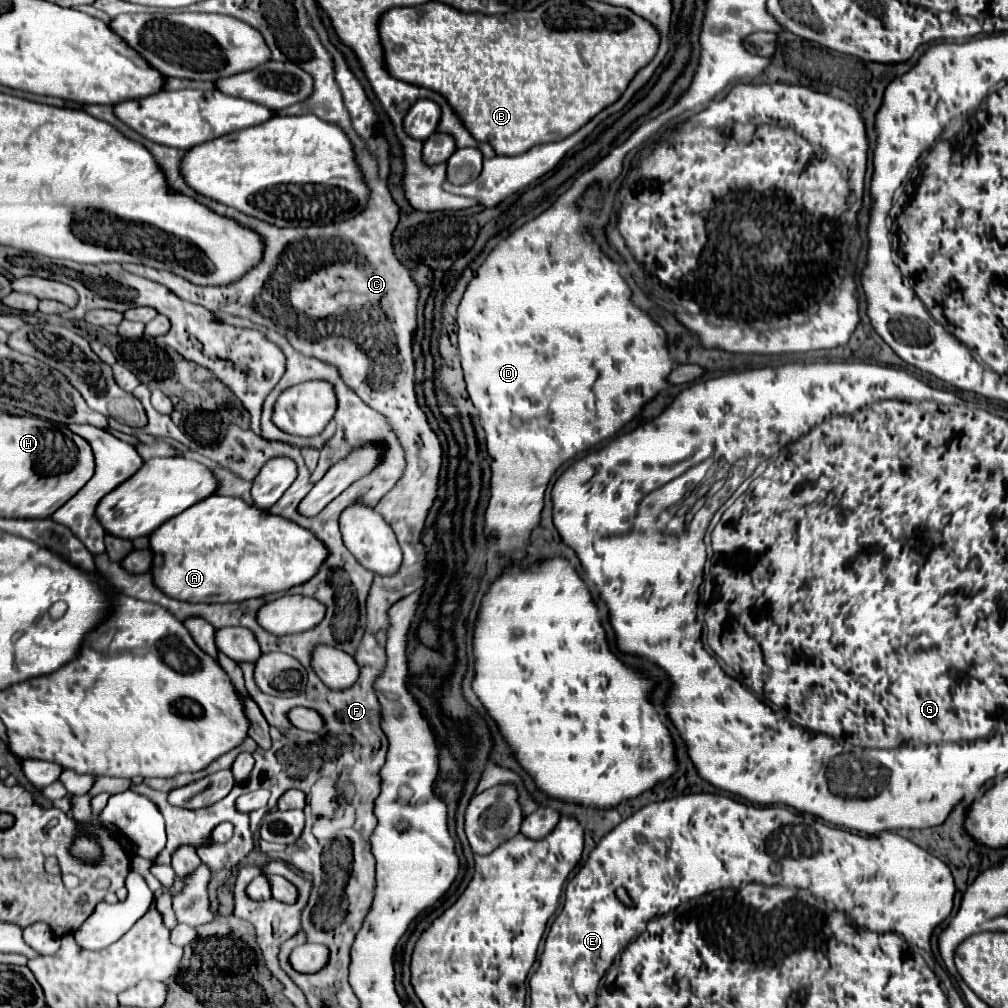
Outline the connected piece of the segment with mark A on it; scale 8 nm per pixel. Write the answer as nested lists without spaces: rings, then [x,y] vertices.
[[[210,495],[178,517],[168,519],[150,535],[152,581],[168,597],[188,603],[236,603],[252,597],[264,597],[276,591],[288,591],[300,581],[308,581],[328,555],[324,545],[306,533],[300,525],[284,521],[284,517],[256,509],[236,497]]]

